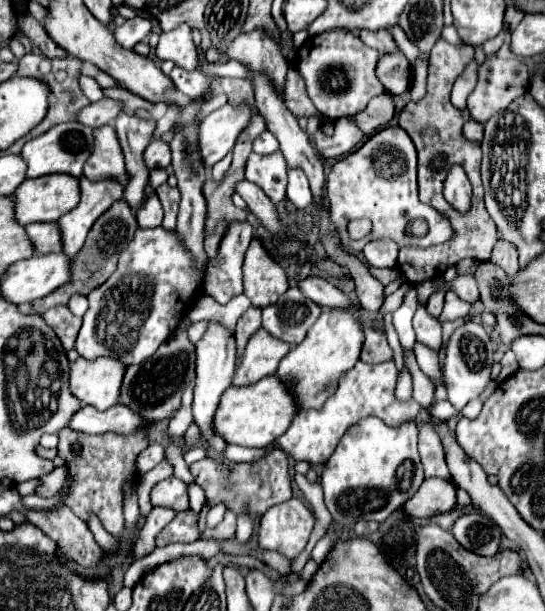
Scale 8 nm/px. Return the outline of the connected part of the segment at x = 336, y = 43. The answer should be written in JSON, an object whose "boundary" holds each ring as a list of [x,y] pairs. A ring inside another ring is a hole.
{"boundary":[[[335,29],[315,35],[313,41],[301,45],[297,71],[301,73],[307,95],[317,111],[329,119],[339,119],[361,113],[375,95],[383,93],[383,85],[375,75],[377,61],[379,53],[375,49],[367,49],[355,33]]]}

